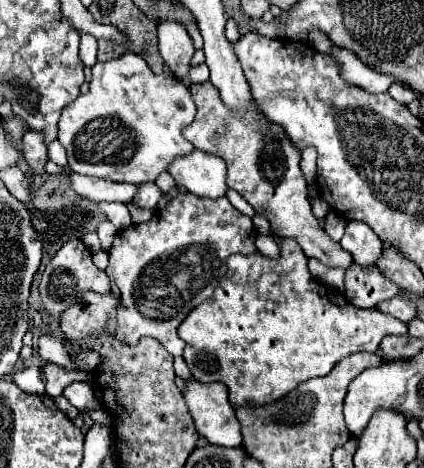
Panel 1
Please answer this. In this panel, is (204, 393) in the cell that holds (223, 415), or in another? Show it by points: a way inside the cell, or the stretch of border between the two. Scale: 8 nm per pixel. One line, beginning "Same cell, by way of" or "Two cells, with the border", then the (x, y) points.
Same cell, by way of (212, 406)

